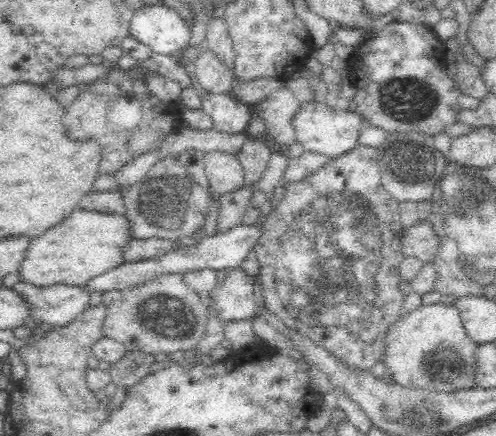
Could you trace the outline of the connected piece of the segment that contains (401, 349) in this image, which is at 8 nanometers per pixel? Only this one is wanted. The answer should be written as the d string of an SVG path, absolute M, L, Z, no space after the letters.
M443 302L420 305L411 312L404 311L401 319L386 333L386 350L381 358L393 380L400 384L412 382L412 378L418 376L418 372L404 372L404 370L420 368L418 362L420 362L422 354L428 354L430 350L434 350L434 346L446 342L448 336L452 336L452 340L456 336L456 348L462 350L462 354L464 354L462 358L468 364L474 362L474 357L480 344L469 338L461 320L462 317L456 305L445 305Z

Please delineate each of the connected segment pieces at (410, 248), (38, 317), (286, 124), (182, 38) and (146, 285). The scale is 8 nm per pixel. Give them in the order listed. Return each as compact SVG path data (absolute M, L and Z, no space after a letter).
M421 219L409 229L405 229L404 238L401 238L401 252L403 257L418 257L423 263L431 263L438 248L438 236L426 219Z
M19 280L13 289L28 303L30 320L46 322L51 328L64 327L90 307L91 292L82 285L36 286Z
M285 86L264 96L252 106L253 117L264 120L265 134L269 135L277 149L286 149L295 143L291 119L300 106L300 101Z
M144 4L134 10L128 34L152 47L154 53L171 55L187 48L190 25L182 19L181 10L166 5Z
M178 272L156 274L137 286L104 292L101 304L104 305L104 337L121 342L130 352L139 350L171 357L176 351L192 351L206 334L207 300L192 291Z

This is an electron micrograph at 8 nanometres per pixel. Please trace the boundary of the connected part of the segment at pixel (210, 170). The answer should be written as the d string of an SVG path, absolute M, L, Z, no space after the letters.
M214 150L204 156L204 171L212 189L220 195L245 187L244 170L234 153Z

